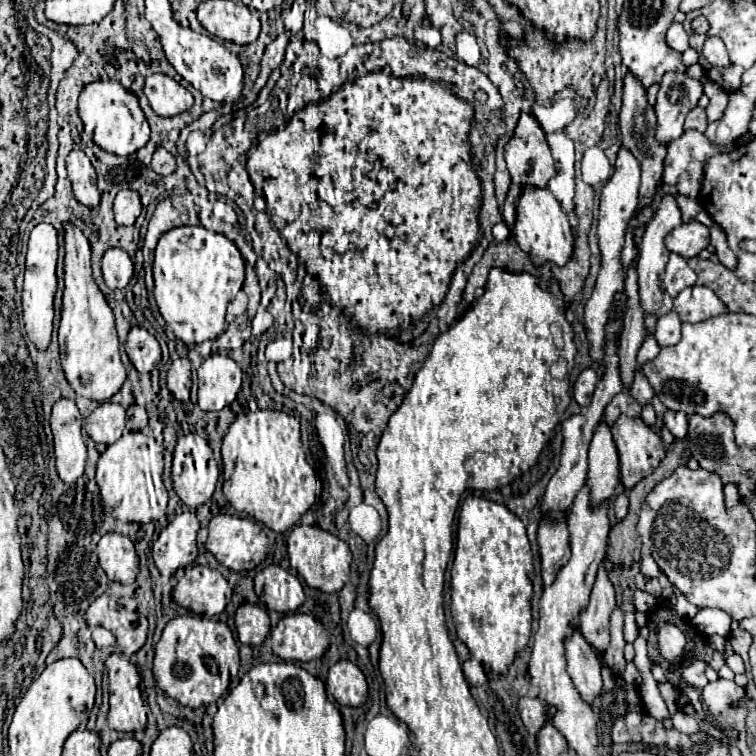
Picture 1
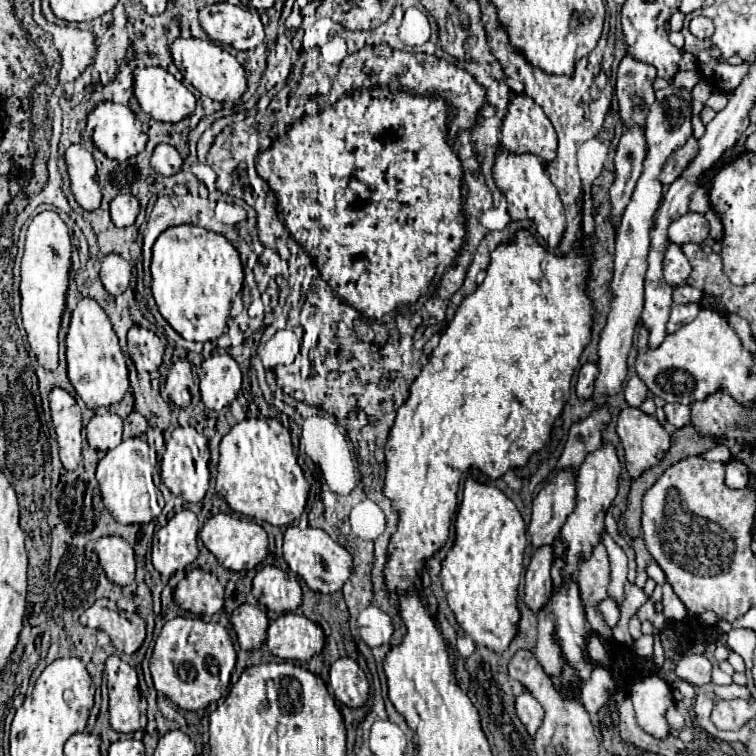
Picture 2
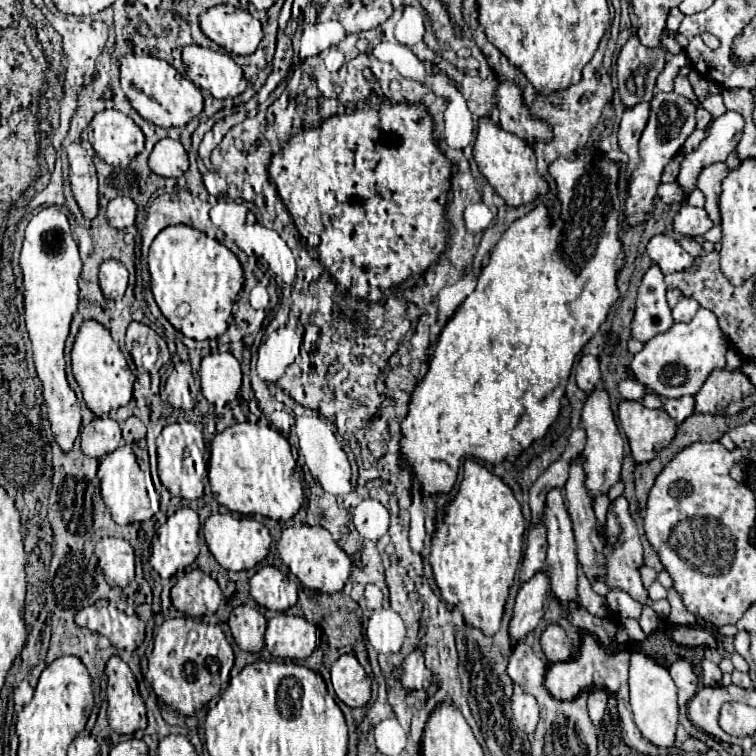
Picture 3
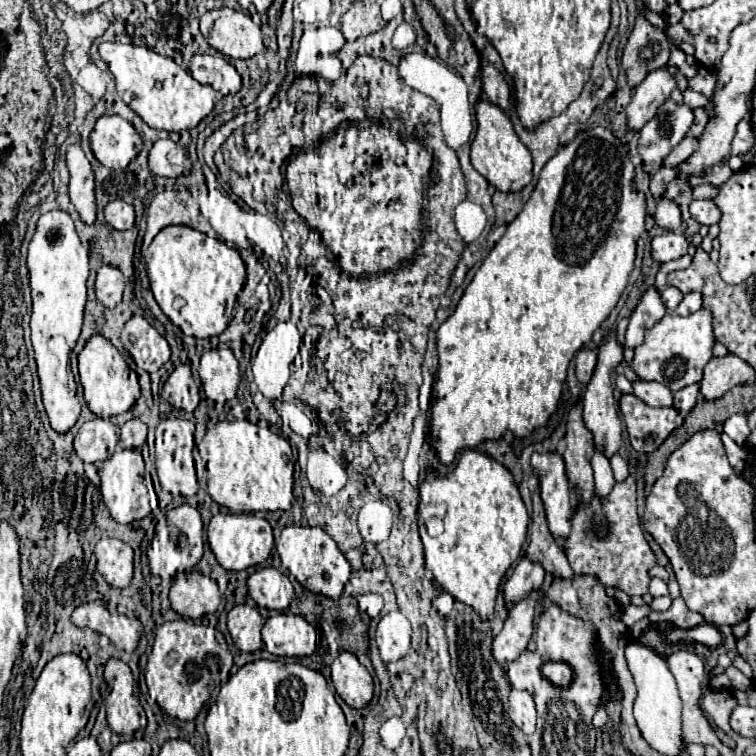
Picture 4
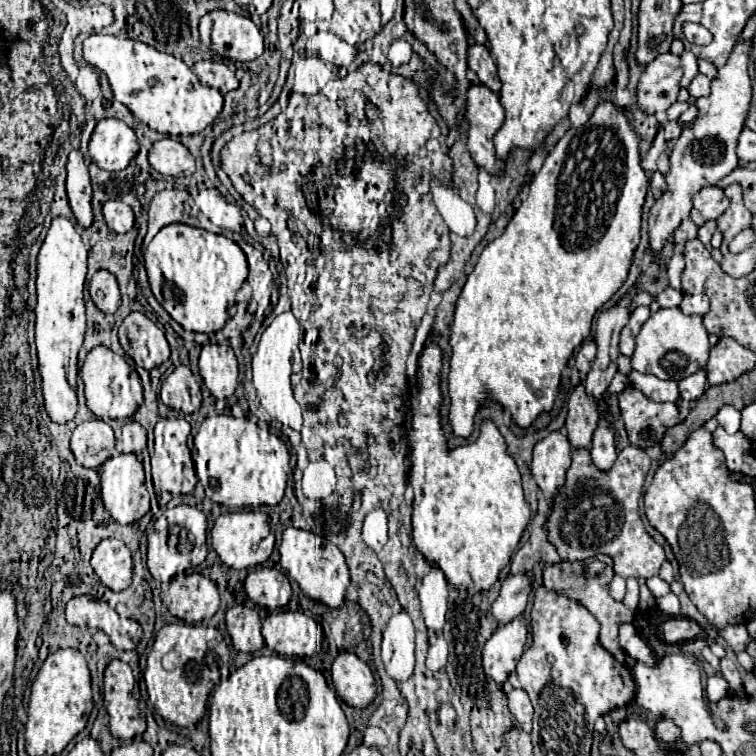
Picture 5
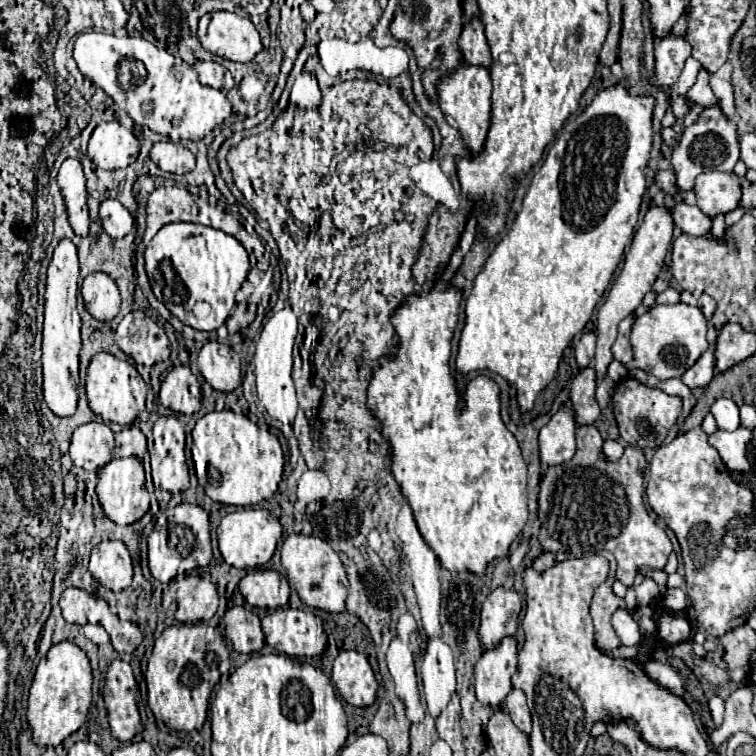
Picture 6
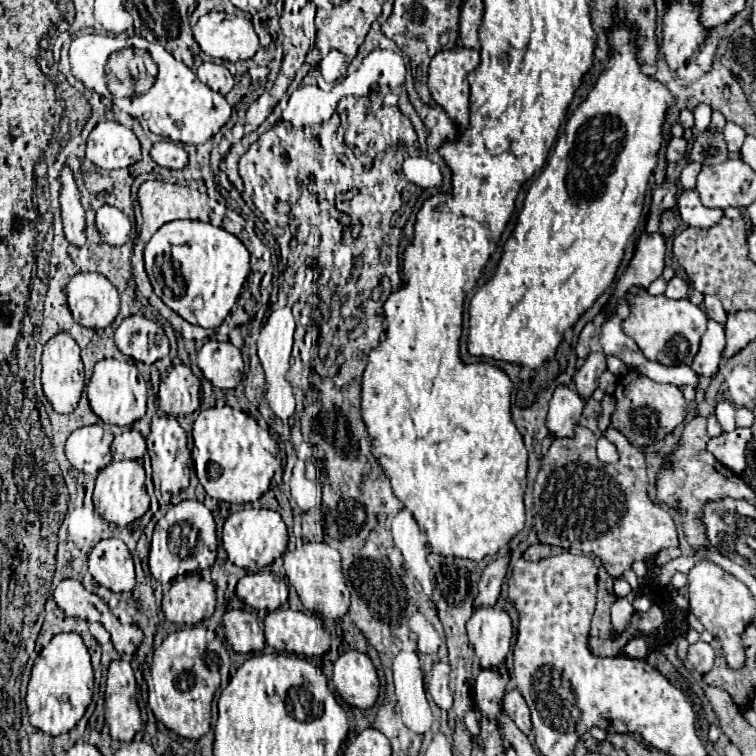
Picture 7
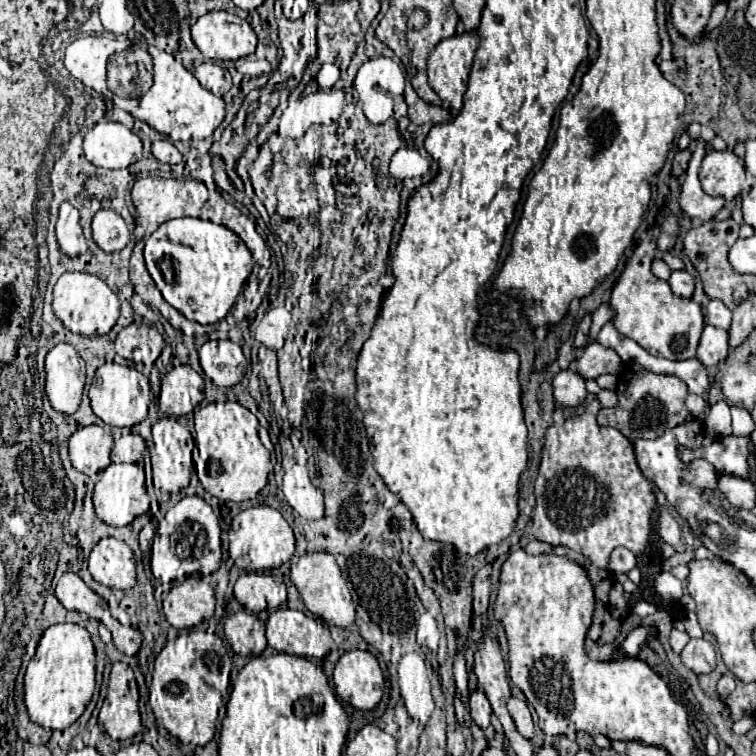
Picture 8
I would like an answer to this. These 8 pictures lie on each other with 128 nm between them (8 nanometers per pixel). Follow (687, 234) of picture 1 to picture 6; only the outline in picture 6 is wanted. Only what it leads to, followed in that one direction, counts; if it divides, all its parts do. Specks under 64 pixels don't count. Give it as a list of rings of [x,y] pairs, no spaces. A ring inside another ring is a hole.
[[[702,172],[696,178],[694,186],[698,208],[710,218],[738,208],[742,196],[742,184],[744,180],[738,178],[736,174]]]

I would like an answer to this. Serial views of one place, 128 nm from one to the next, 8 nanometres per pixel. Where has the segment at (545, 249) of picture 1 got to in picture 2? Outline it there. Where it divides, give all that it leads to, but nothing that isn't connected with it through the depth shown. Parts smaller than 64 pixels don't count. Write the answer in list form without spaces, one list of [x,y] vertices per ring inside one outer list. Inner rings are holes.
[[[500,152],[494,164],[494,180],[496,186],[502,190],[502,194],[508,200],[508,214],[512,220],[532,220],[536,232],[540,234],[540,238],[544,238],[544,244],[550,250],[556,250],[562,242],[564,230],[566,230],[566,214],[564,214],[564,206],[558,198],[556,186],[550,182],[546,168],[542,166],[538,156],[532,154],[508,154]]]

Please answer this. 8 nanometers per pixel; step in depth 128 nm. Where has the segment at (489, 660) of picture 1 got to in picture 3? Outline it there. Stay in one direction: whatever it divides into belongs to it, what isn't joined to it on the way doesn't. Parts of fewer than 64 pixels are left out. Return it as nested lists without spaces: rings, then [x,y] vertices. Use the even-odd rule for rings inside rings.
[[[466,460],[464,464],[464,480],[460,482],[456,500],[444,512],[442,522],[436,526],[436,534],[432,536],[432,554],[430,564],[434,570],[436,584],[442,592],[442,598],[460,610],[464,622],[468,626],[478,628],[484,636],[494,636],[502,626],[504,604],[508,600],[510,586],[514,584],[514,576],[518,572],[518,564],[522,560],[522,542],[524,542],[526,522],[522,518],[520,504],[516,502],[512,490],[490,470],[480,466],[474,460]]]

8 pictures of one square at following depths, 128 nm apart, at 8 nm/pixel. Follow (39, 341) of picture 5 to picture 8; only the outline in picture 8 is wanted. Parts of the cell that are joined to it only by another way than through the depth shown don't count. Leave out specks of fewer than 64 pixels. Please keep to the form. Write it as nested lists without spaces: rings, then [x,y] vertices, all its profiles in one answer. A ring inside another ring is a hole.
[[[60,342],[46,354],[46,396],[56,412],[74,414],[84,390],[84,360],[74,346]]]

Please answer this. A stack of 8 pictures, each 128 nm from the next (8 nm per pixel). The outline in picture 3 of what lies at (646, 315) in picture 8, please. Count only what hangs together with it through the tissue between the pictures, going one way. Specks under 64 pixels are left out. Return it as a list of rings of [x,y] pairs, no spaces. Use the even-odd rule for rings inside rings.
[[[700,308],[692,322],[674,324],[668,332],[648,340],[644,348],[634,354],[630,368],[640,384],[662,398],[682,398],[686,394],[694,396],[714,370],[726,368],[728,350],[732,350],[732,346],[718,326],[716,316],[710,310]]]

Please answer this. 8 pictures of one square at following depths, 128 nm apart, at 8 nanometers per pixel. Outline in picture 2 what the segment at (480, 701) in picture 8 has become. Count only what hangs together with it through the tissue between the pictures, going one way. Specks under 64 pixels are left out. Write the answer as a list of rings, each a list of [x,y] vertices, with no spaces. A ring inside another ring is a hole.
[[[540,546],[526,570],[526,588],[524,588],[524,600],[526,604],[538,612],[540,606],[546,604],[548,596],[552,594],[552,576],[550,568],[554,564],[554,546]]]

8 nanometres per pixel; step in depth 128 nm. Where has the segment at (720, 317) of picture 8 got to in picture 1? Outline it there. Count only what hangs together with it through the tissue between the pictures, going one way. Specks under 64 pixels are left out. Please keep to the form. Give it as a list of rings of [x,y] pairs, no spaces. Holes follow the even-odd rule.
[[[668,312],[666,316],[658,318],[656,330],[652,332],[652,336],[656,338],[658,346],[674,346],[680,342],[680,320],[676,316],[676,312]]]

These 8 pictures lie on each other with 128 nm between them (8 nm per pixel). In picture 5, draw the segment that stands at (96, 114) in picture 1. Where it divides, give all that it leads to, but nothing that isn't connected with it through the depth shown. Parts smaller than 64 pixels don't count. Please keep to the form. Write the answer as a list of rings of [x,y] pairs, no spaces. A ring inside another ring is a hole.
[[[118,118],[100,120],[92,132],[88,148],[92,162],[108,172],[124,170],[138,150],[140,144],[134,130]]]

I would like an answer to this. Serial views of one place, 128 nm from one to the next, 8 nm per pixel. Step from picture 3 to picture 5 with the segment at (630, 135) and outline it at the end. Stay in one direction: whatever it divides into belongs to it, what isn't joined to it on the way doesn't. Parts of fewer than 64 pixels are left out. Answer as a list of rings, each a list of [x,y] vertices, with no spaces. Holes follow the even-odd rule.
[[[672,52],[658,56],[648,68],[644,68],[638,82],[638,108],[646,114],[656,114],[658,110],[668,110],[680,90],[682,66],[680,58]]]

